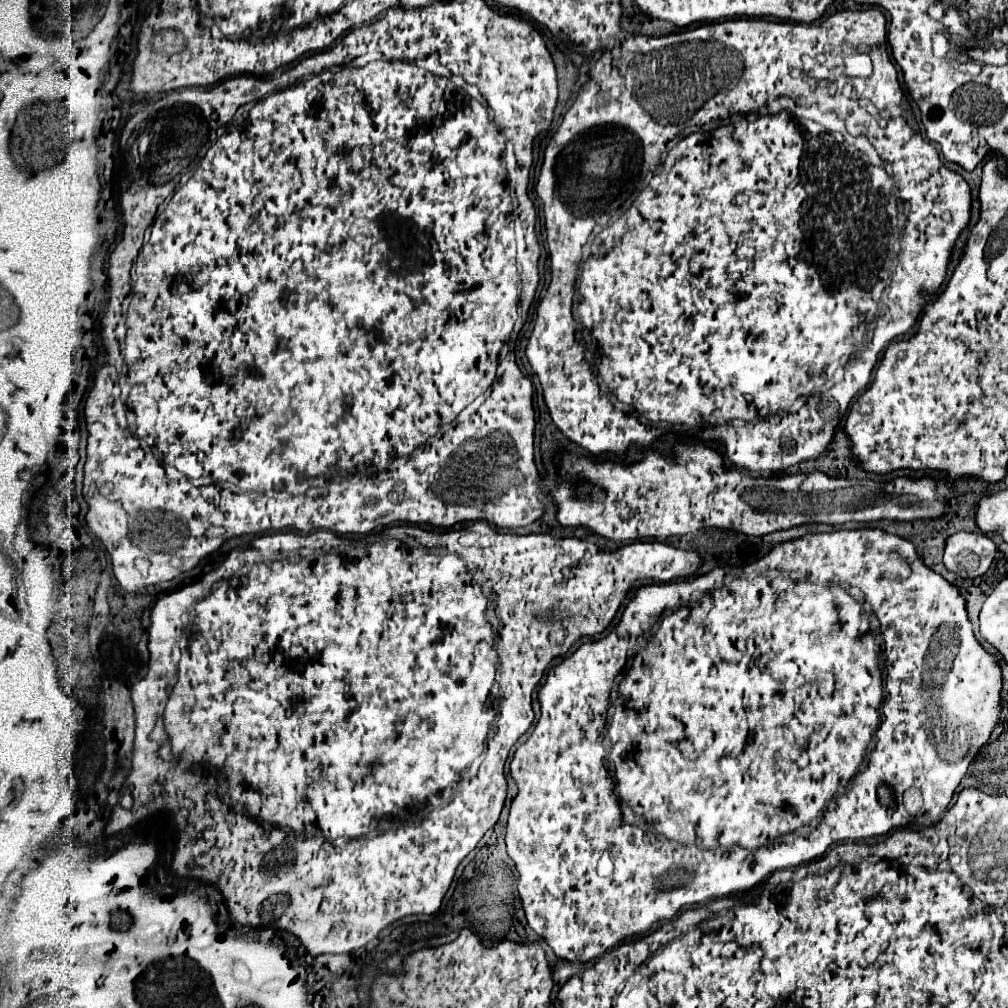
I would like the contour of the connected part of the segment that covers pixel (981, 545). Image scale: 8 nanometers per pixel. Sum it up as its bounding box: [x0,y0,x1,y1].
[943,532,995,578]

